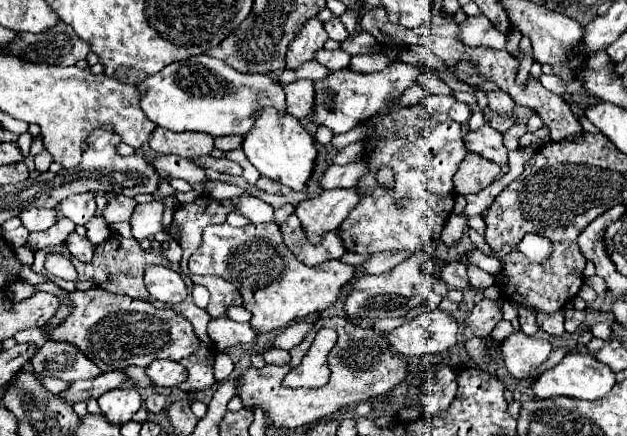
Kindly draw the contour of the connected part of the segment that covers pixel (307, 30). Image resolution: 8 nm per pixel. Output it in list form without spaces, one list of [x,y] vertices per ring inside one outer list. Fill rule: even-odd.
[[[313,16],[305,24],[305,28],[297,34],[297,38],[291,42],[287,56],[285,56],[287,60],[285,70],[297,70],[307,60],[315,60],[315,52],[323,48],[325,40],[327,40],[327,32],[323,30],[323,22]]]

